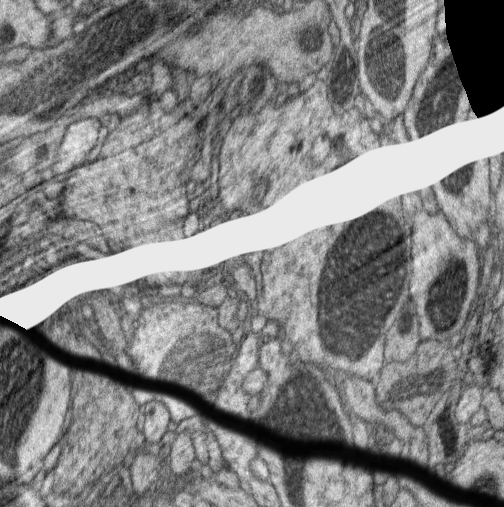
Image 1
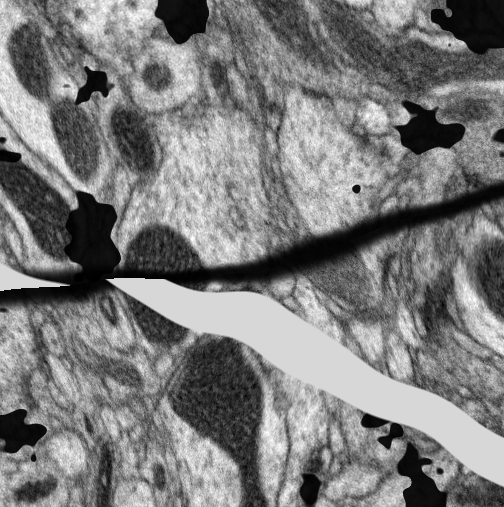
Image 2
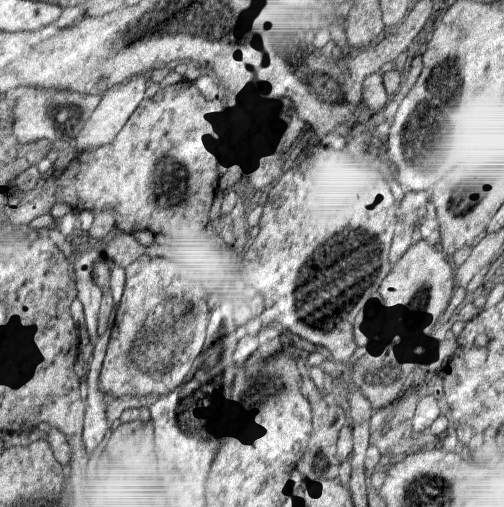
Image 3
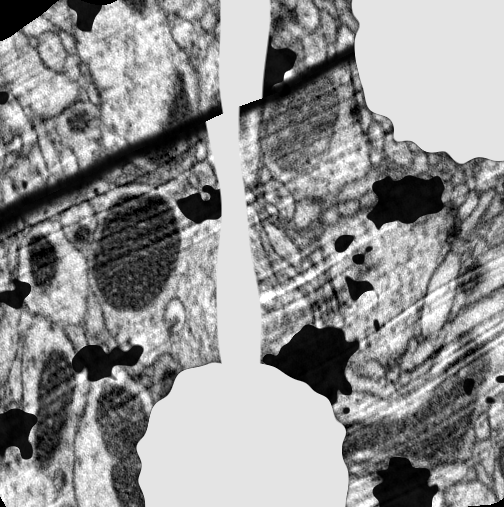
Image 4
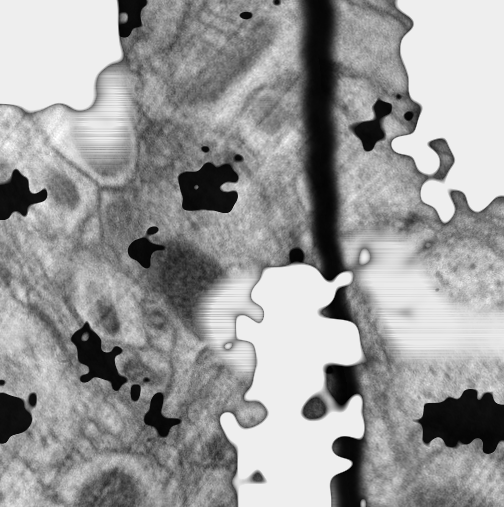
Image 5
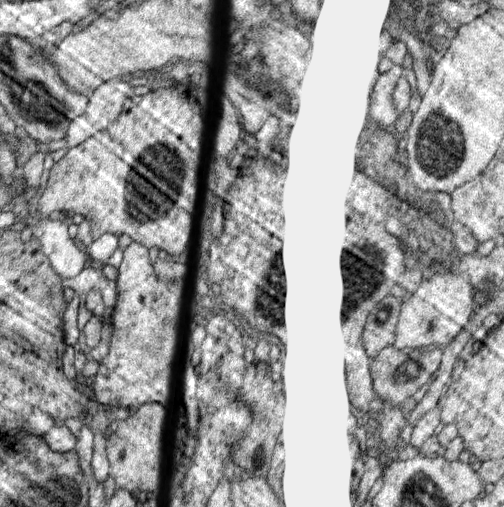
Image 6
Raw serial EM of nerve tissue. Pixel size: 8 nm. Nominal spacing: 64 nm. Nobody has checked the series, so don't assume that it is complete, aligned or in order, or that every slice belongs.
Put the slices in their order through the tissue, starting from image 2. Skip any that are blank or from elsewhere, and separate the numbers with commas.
2, 1, 4, 3, 5, 6

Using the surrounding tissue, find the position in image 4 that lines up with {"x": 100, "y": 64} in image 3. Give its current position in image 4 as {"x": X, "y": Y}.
{"x": 471, "y": 338}

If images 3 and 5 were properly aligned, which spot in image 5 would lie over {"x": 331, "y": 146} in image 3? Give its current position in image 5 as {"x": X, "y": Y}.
{"x": 195, "y": 149}

